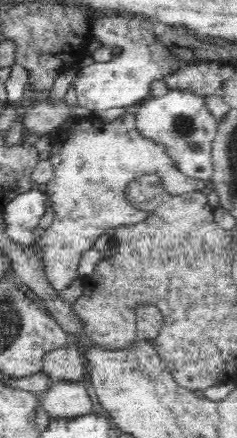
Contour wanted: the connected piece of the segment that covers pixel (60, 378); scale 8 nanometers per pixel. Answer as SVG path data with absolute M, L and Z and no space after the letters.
M53 349L43 357L42 372L50 378L51 385L84 382L88 379L87 371L84 355L76 349Z

